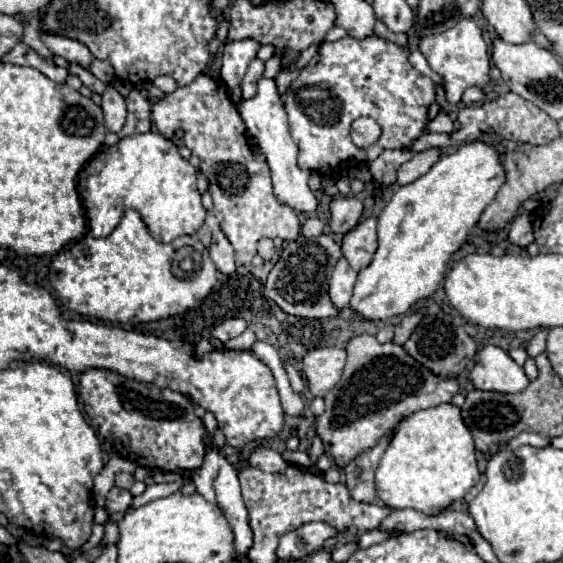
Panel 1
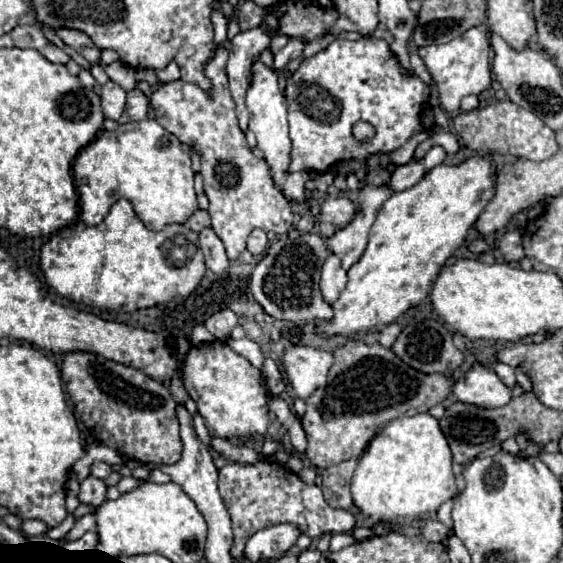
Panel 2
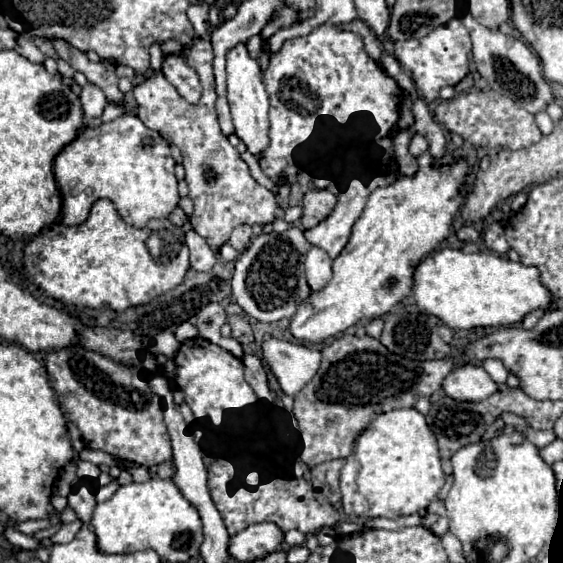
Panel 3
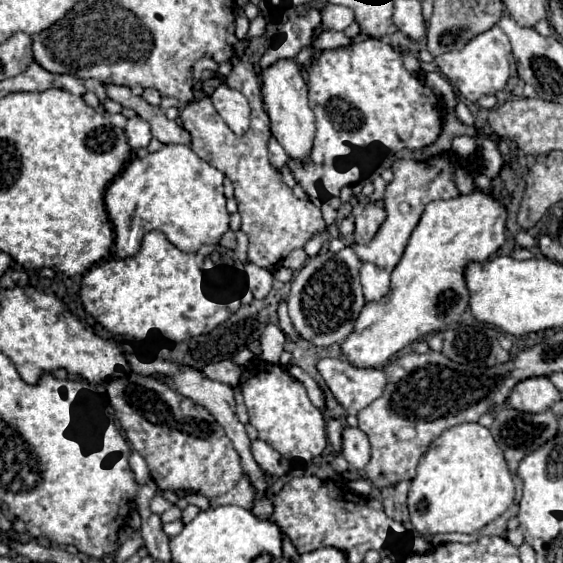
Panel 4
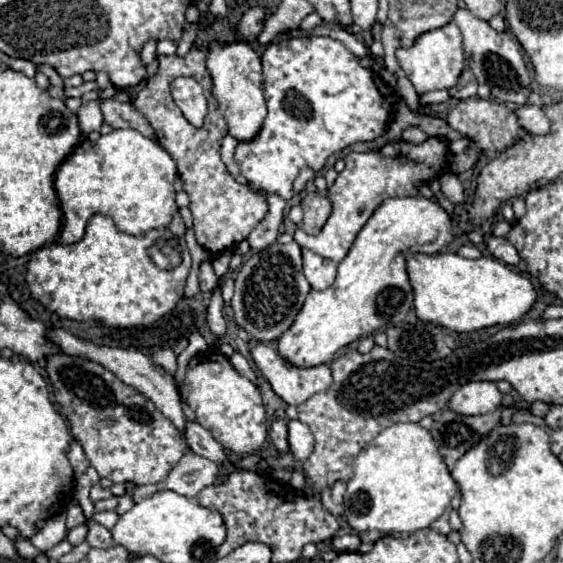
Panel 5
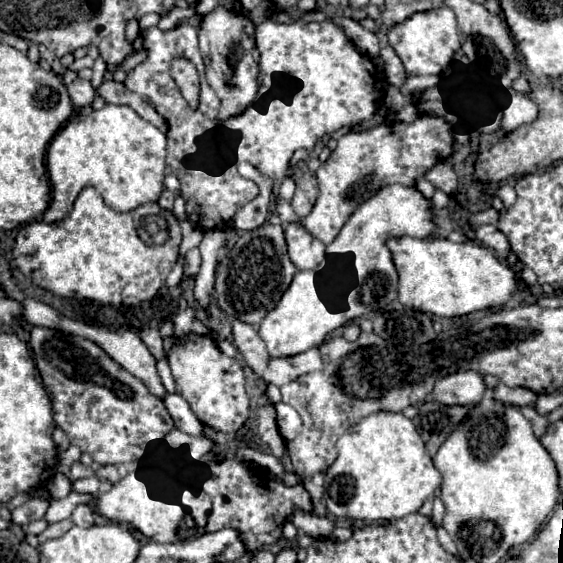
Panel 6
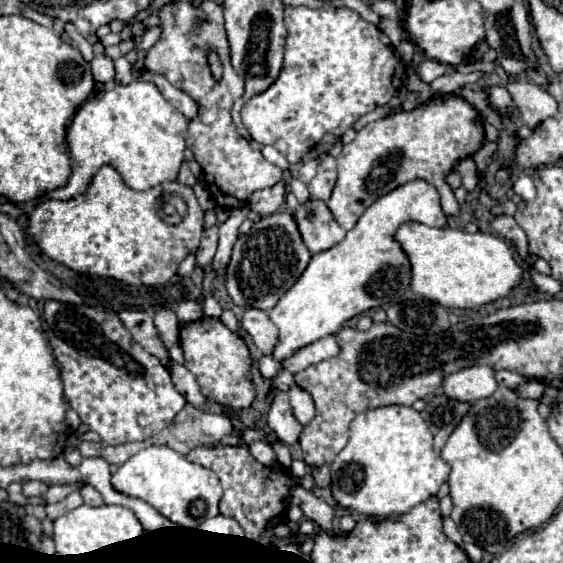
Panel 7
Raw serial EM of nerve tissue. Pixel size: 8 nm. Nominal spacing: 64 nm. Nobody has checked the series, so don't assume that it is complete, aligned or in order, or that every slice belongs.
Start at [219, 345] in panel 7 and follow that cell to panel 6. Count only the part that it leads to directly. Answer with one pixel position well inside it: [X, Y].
[214, 385]

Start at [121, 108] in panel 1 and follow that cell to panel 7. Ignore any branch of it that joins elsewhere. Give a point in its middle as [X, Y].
[103, 70]

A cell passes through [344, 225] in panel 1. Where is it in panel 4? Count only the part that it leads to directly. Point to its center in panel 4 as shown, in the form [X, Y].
[368, 218]

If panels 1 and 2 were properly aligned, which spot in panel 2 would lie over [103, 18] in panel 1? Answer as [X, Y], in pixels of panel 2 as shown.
[109, 5]

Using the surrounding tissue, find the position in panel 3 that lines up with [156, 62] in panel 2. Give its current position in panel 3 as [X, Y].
[136, 60]

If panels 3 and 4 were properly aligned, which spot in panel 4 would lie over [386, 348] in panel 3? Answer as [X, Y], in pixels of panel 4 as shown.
[449, 360]

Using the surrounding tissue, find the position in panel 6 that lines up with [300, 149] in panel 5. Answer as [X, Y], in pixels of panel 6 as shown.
[293, 131]

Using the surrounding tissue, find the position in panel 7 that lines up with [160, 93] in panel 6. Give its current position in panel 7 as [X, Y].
[184, 73]

